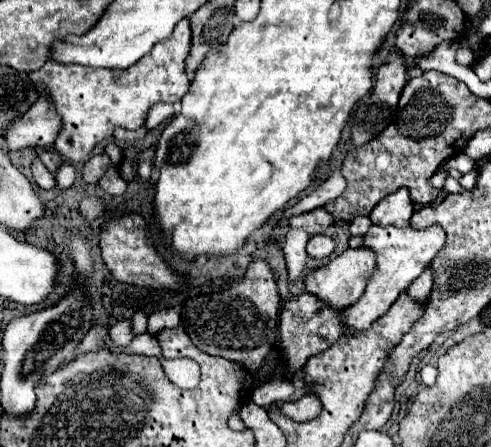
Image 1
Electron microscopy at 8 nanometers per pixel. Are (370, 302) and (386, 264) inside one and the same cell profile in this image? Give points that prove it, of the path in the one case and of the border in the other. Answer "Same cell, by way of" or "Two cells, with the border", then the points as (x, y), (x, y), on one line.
Same cell, by way of (380, 282)

